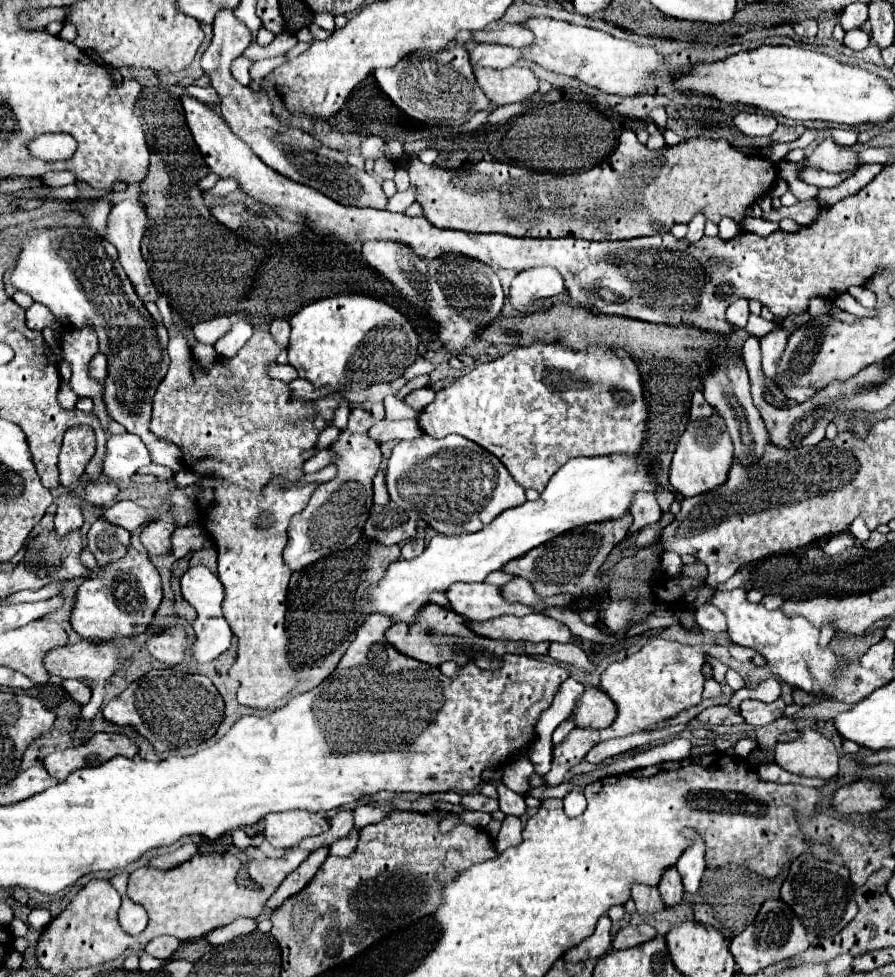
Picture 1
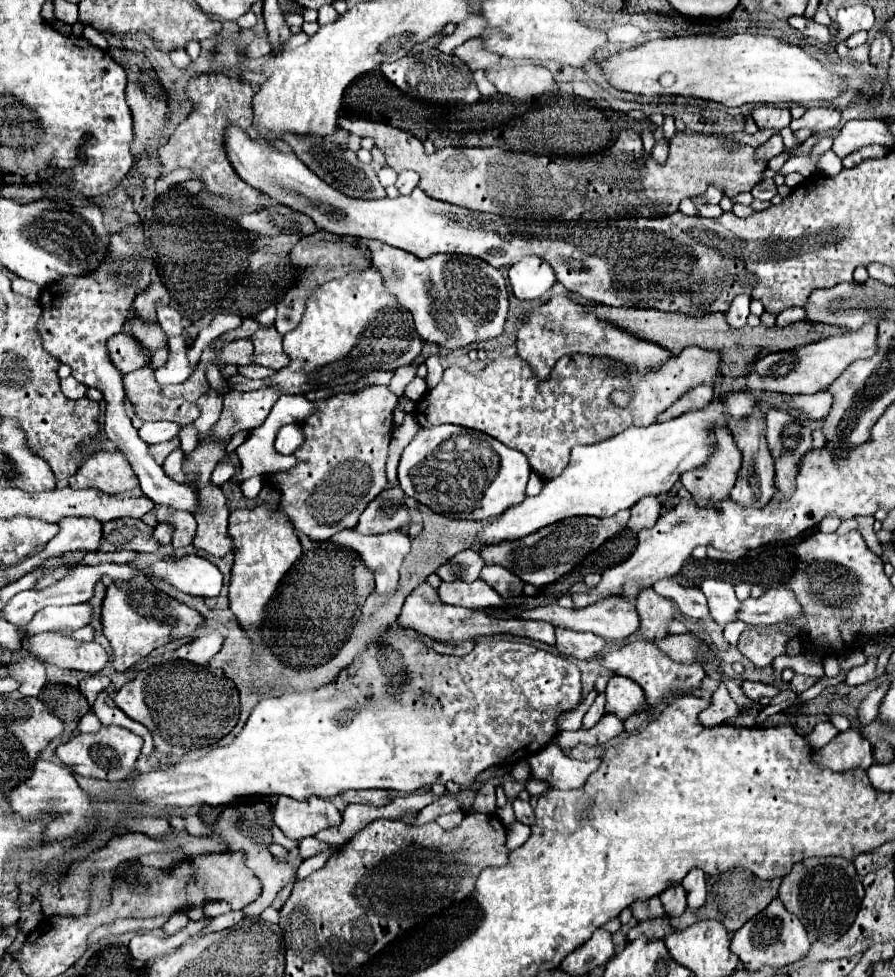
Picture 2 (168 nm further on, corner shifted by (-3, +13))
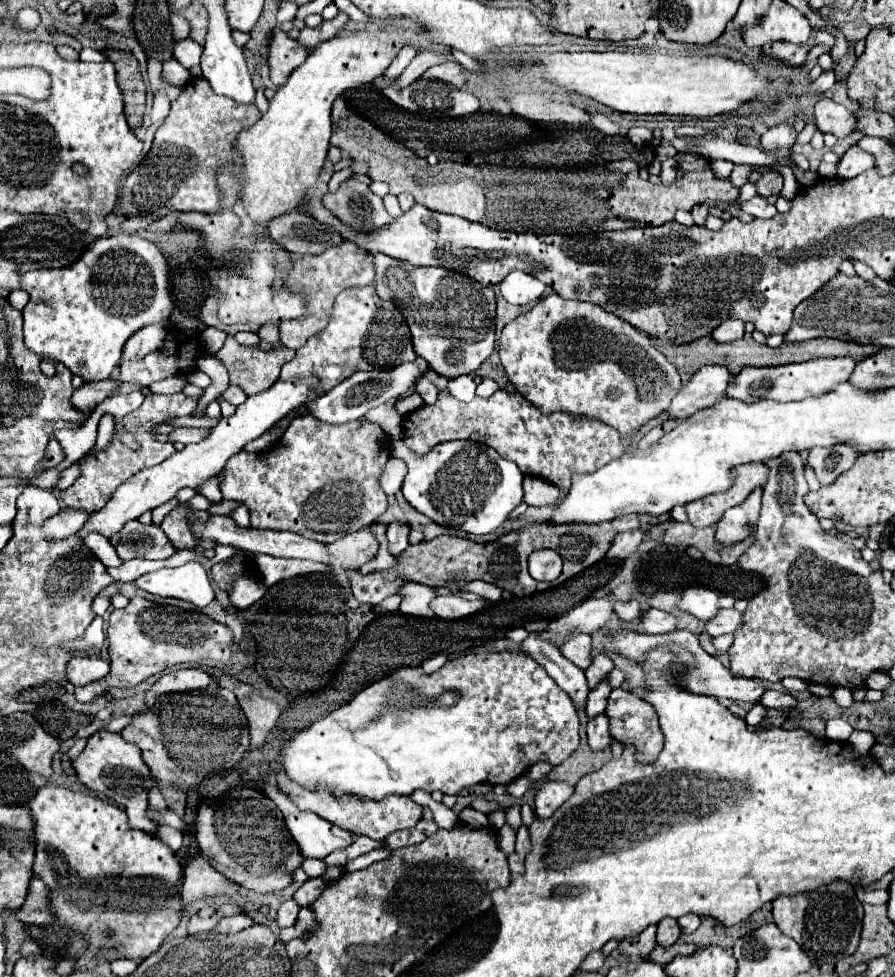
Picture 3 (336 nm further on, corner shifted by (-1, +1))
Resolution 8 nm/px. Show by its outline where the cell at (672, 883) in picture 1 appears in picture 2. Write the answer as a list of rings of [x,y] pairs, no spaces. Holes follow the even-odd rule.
[[[678,883],[678,885],[668,887],[666,891],[662,891],[660,901],[662,901],[668,915],[682,915],[684,909],[686,909],[686,891]]]

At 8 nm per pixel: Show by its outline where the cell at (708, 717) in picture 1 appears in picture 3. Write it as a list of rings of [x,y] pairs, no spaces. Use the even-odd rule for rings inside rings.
[[[766,691],[760,699],[760,703],[764,707],[772,707],[778,711],[792,711],[796,709],[796,699],[790,693],[782,693],[782,691]]]

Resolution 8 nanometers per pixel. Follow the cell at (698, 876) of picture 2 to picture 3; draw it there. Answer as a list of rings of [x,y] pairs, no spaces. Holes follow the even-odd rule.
[[[684,915],[678,919],[678,925],[680,925],[682,933],[694,933],[700,925],[700,917],[698,915]]]

